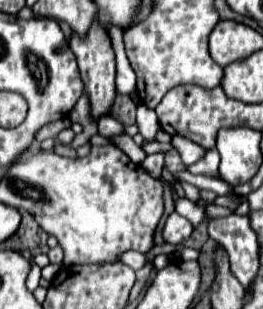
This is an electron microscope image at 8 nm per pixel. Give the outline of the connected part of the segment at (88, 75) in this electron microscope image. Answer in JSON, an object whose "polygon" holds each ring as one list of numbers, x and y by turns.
{"polygon":[[93,23,85,39,73,35,71,51,77,57,77,65,83,79,83,95,89,97,93,121,97,121,103,115,111,115,111,103,115,101,115,55,113,55,109,35,101,29,101,25]]}

